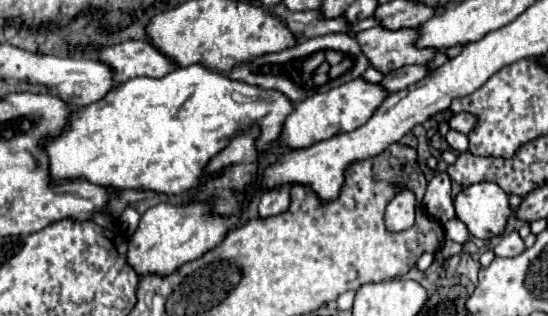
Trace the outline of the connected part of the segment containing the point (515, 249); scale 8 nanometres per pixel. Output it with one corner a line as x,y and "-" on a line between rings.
510,232
510,234
502,236
494,246
494,254
504,256
504,258
520,256
524,250
526,250
526,246
524,246
524,240
520,238
518,232

